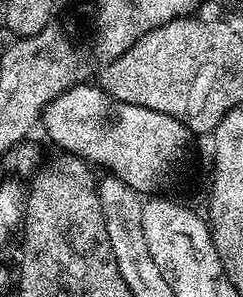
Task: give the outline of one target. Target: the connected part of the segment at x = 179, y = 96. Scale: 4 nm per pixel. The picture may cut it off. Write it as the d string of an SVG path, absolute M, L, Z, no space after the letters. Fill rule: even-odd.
M179 18L148 28L128 51L120 54L120 58L105 61L99 67L102 69L96 79L97 87L120 102L144 106L144 110L156 110L160 114L178 112L178 116L182 116L182 112L186 112L186 84L190 84L190 76L194 76L194 68L190 68L190 64L194 64L194 60L190 60L190 40L194 40L194 44L202 44L202 40L210 40L210 36L214 36L214 32L206 32L206 28L202 28L202 18Z

